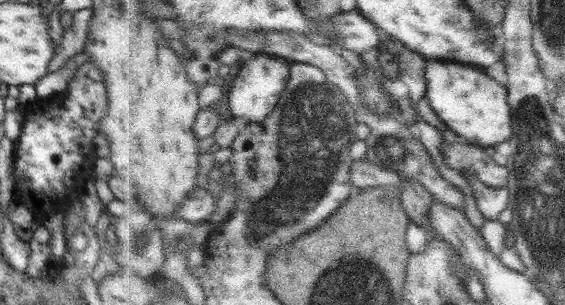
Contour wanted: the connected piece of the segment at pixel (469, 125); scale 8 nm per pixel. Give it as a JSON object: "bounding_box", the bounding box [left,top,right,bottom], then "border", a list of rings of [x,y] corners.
{"bounding_box":[427,61,514,148],"border":[[[433,61],[427,78],[427,97],[431,106],[457,135],[482,148],[496,148],[496,145],[510,142],[514,137],[510,90],[490,77],[484,67],[456,61]]]}

